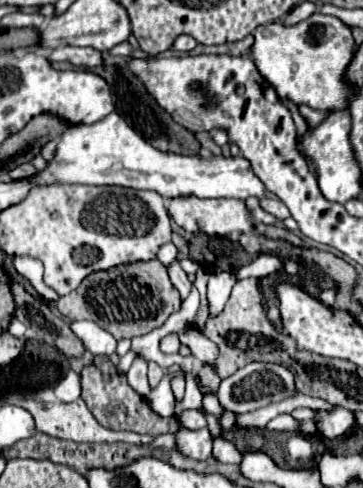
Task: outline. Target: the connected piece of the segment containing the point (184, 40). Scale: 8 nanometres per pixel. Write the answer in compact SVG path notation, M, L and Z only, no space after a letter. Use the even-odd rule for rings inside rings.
M180 35L180 37L174 41L172 49L174 49L174 51L192 51L196 45L198 45L198 43L194 41L194 37L188 37L188 35Z

